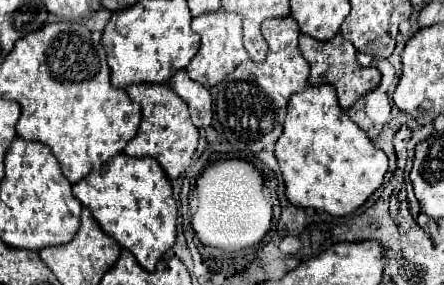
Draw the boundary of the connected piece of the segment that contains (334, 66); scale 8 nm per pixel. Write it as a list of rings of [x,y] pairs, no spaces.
[[[301,33],[299,35],[299,49],[301,49],[303,57],[307,59],[307,63],[311,65],[309,85],[331,83],[335,87],[335,91],[337,91],[341,107],[351,107],[361,95],[365,95],[367,91],[377,87],[377,81],[371,79],[373,75],[365,75],[365,69],[361,69],[357,65],[357,59],[355,59],[357,49],[347,39],[343,39],[339,33],[331,41],[317,41],[317,39]]]

